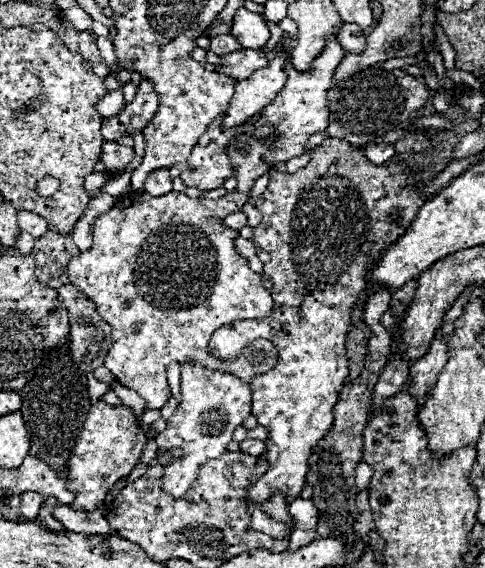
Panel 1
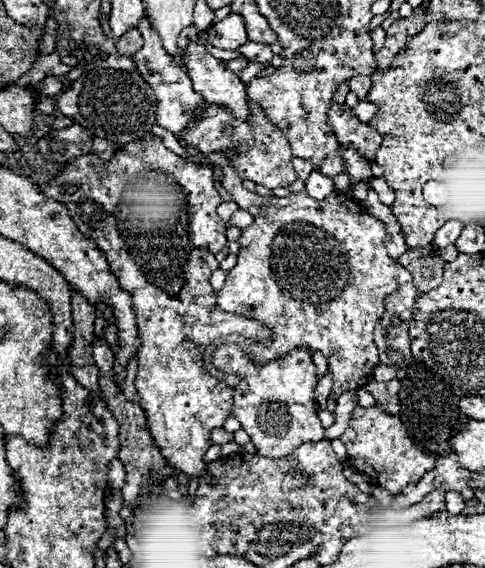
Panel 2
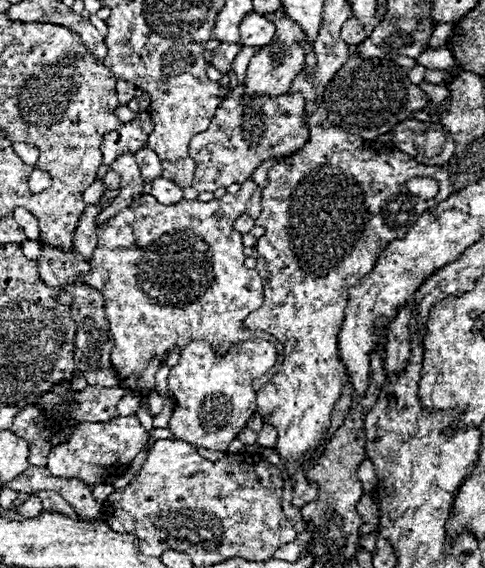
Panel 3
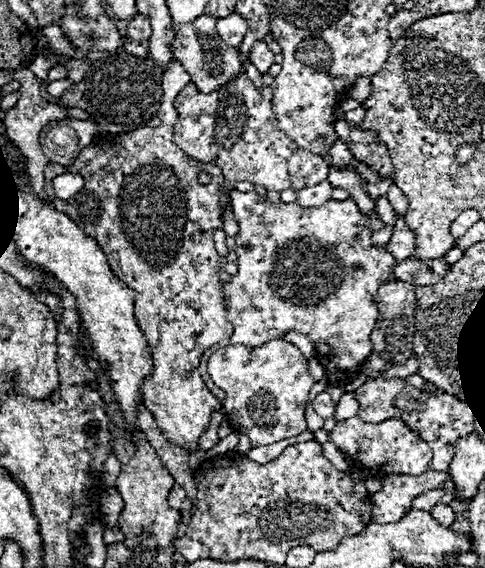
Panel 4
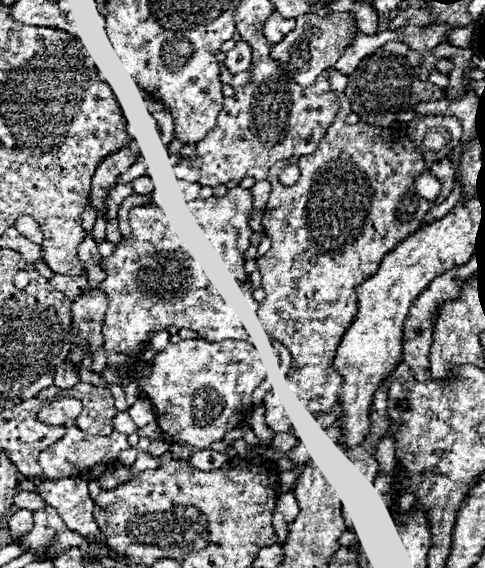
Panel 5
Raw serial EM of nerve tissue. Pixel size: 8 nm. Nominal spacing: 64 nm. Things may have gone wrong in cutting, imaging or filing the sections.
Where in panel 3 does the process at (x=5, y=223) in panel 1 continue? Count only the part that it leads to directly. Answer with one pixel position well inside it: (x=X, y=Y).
(x=6, y=231)

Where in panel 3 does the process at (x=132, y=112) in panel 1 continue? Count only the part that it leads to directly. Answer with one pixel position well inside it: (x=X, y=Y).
(x=131, y=138)

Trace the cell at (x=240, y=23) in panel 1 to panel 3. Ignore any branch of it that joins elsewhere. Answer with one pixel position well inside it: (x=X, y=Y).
(x=257, y=31)

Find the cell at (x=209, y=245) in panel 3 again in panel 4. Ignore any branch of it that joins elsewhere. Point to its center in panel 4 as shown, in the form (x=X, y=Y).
(x=301, y=271)

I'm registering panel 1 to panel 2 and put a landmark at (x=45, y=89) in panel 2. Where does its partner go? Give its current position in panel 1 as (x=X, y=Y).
(x=438, y=82)

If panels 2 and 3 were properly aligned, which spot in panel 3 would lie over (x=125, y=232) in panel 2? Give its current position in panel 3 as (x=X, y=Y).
(x=357, y=232)

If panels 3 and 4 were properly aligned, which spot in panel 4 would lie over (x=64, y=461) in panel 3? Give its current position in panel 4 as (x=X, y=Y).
(x=413, y=461)

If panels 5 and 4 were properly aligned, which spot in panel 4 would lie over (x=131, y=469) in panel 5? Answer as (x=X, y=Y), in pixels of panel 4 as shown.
(x=337, y=460)

